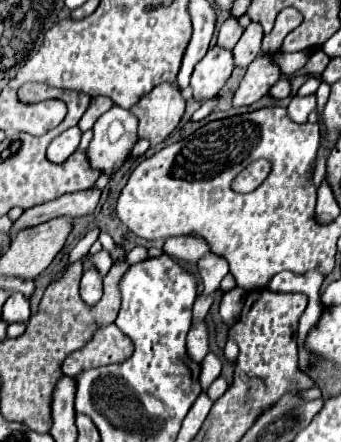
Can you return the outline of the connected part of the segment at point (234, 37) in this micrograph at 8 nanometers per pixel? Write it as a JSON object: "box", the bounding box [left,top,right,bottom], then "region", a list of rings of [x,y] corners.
{"box":[217,17,243,49],"region":[[[233,17],[227,19],[227,21],[221,25],[219,33],[217,33],[217,47],[231,49],[231,47],[239,41],[241,33],[243,33],[243,27],[237,25],[237,19],[233,19]]]}

